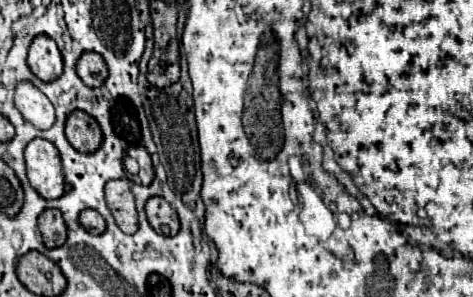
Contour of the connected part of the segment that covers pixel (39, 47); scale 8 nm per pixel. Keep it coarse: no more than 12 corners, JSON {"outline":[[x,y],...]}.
{"outline":[[40,34],[28,50],[28,66],[40,80],[62,72],[62,54]]}

